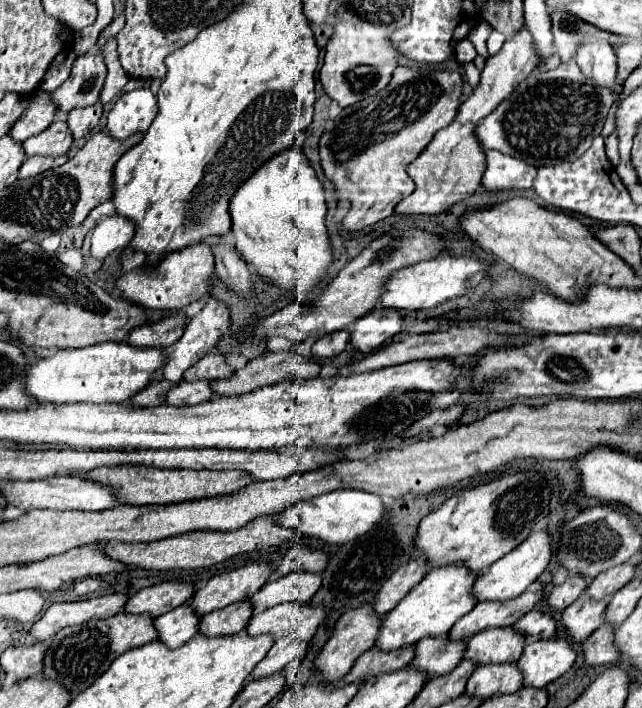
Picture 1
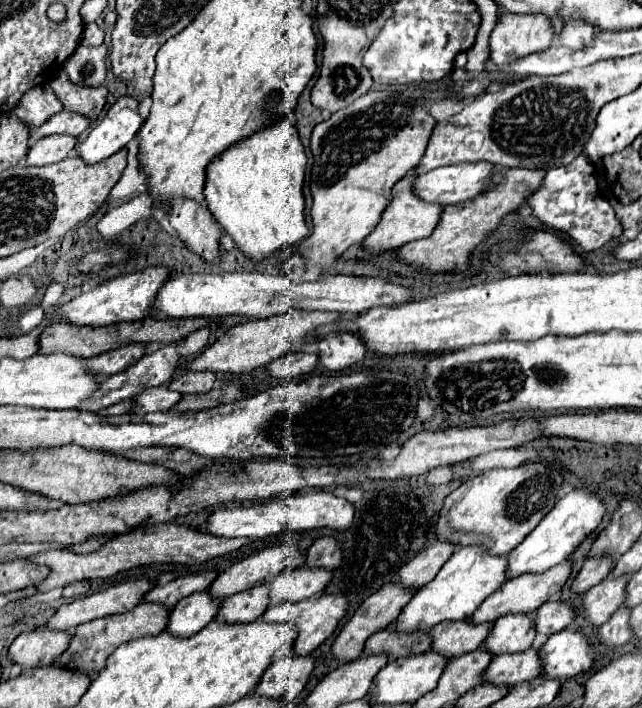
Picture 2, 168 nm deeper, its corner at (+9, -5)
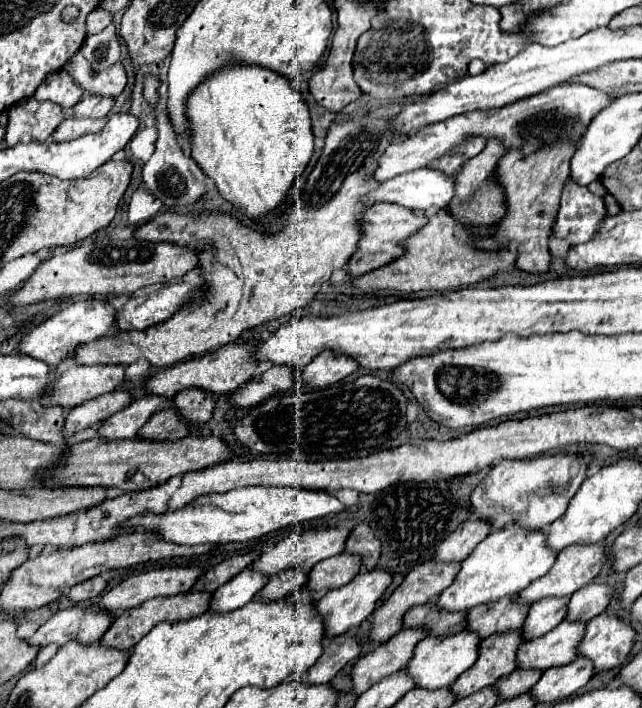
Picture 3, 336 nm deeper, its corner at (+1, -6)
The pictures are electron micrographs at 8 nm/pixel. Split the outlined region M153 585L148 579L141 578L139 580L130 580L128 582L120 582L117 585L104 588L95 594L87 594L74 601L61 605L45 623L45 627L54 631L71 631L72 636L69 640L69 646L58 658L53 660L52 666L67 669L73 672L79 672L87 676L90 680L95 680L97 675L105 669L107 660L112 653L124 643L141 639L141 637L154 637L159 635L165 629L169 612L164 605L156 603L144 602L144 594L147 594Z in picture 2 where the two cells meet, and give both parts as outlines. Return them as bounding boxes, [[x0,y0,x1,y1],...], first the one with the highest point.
[[45,578,153,631],[52,603,170,680]]

